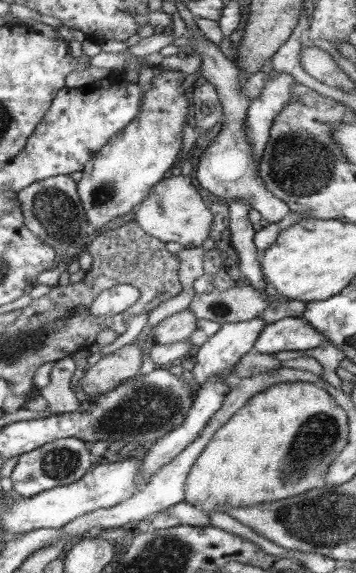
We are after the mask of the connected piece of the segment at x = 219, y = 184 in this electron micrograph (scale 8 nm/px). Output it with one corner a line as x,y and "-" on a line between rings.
174,23
180,26
183,33
181,44
186,48
186,54
199,55
201,66
199,71
207,82
213,84
215,91
219,94
219,102
223,111
221,131
207,144
205,151
200,155
196,177
208,196
215,196
225,202
229,200
247,200
249,206
259,211
263,223
277,223
281,221
290,211
285,201
275,197
263,183
260,173
260,163
253,157
253,149
247,143
247,129
245,129
245,114
249,108
249,98
241,93
241,69
234,61
228,59
221,52
220,45
215,45
209,39
201,35
199,31
192,31
183,28
181,23

